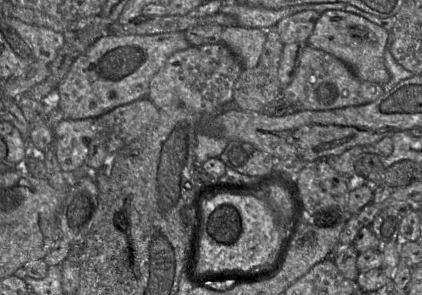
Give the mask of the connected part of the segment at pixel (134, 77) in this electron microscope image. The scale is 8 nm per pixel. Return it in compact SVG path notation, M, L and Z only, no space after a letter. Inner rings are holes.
M184 32L106 34L77 56L55 89L55 103L65 119L98 118L114 108L148 97L152 77L175 52L192 46Z

